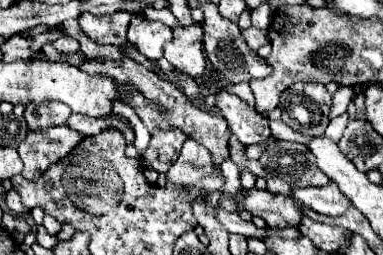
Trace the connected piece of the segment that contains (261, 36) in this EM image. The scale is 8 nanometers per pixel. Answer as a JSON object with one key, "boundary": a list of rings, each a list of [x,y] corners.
{"boundary":[[[249,27],[249,29],[243,29],[241,31],[241,35],[243,35],[243,39],[247,41],[247,45],[251,47],[251,49],[259,49],[261,45],[265,45],[269,39],[267,39],[267,31],[263,31],[263,29],[255,29],[255,27]]]}

